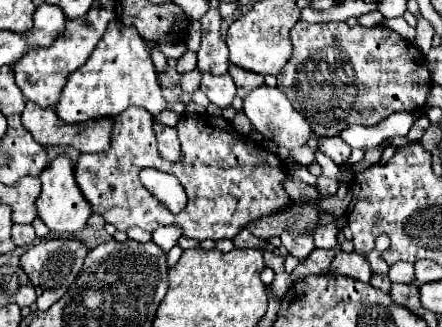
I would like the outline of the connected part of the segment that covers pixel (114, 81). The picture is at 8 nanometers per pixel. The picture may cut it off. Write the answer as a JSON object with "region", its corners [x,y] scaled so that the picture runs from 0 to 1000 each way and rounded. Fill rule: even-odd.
{"region":[[[253,61],[242,98],[215,141],[206,177],[174,220],[165,220],[165,232],[147,257],[124,343],[143,373],[179,379],[219,361],[256,361],[292,324],[319,324],[342,355],[360,355],[369,336],[387,336],[405,358],[416,352],[421,330],[410,312],[378,318],[364,294],[355,220],[342,190],[342,147],[328,135],[308,86],[281,83],[269,61]]]}

